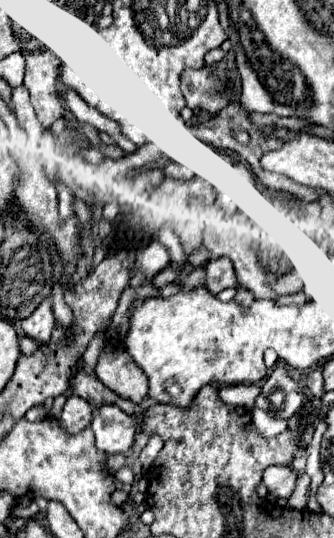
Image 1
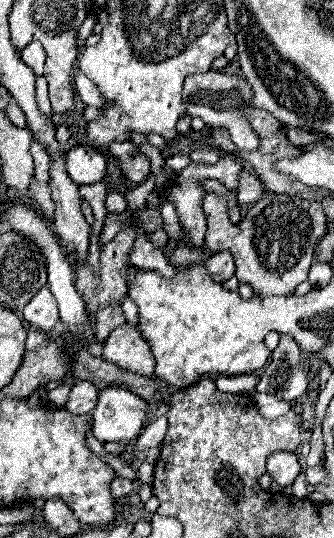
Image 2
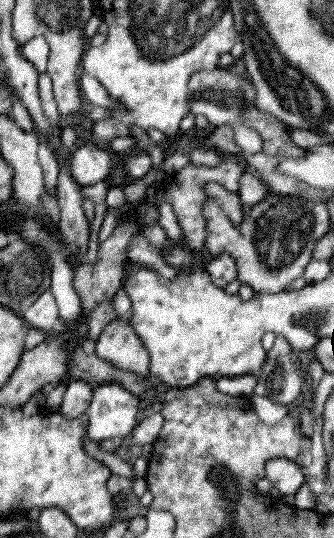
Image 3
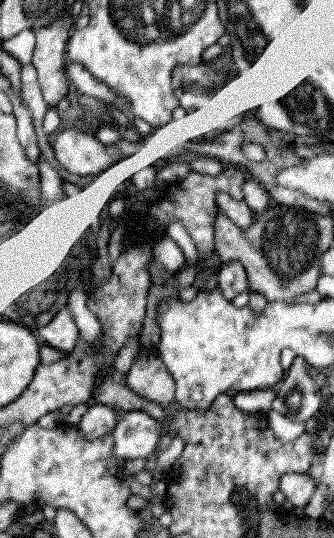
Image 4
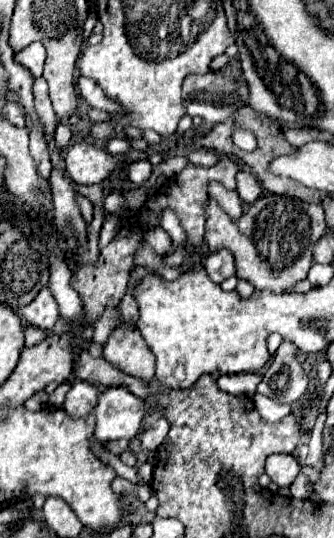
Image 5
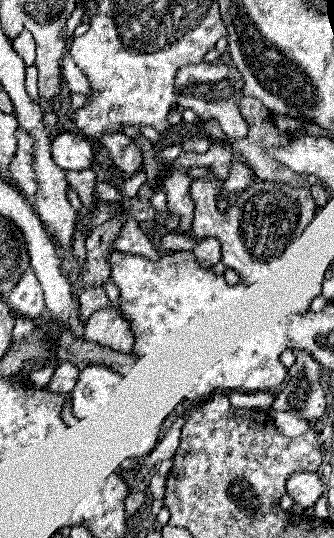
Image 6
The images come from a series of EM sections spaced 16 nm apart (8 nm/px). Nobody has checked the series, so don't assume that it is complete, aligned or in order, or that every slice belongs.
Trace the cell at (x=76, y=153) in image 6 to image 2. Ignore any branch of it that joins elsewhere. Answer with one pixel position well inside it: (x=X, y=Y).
(x=86, y=165)

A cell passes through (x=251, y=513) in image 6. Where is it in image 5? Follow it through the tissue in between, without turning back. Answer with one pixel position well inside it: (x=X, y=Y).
(x=206, y=472)

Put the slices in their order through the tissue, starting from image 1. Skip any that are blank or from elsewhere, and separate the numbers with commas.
1, 4, 5, 3, 2, 6

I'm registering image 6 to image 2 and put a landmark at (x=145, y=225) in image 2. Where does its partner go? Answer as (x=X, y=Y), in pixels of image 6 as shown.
(x=136, y=215)

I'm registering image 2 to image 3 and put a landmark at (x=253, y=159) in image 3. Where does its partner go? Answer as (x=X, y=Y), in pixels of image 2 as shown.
(x=249, y=157)

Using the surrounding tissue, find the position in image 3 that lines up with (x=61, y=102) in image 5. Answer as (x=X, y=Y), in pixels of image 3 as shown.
(x=66, y=102)

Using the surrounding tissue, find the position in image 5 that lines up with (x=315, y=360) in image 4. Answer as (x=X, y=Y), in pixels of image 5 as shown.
(x=303, y=346)

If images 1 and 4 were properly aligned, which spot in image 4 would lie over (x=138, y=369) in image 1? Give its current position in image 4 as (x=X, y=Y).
(x=168, y=375)

